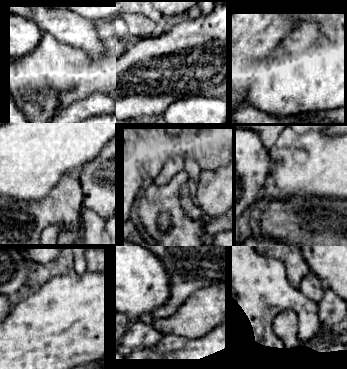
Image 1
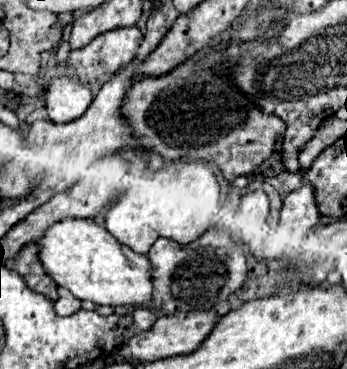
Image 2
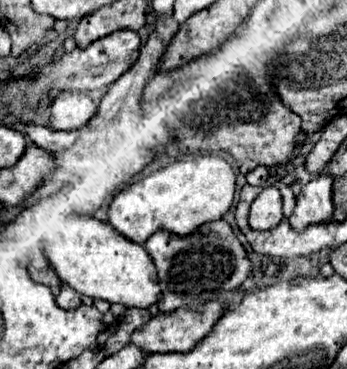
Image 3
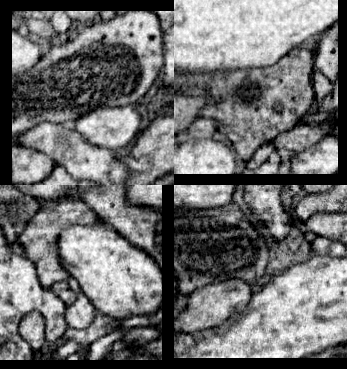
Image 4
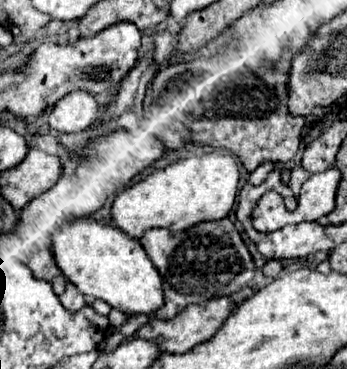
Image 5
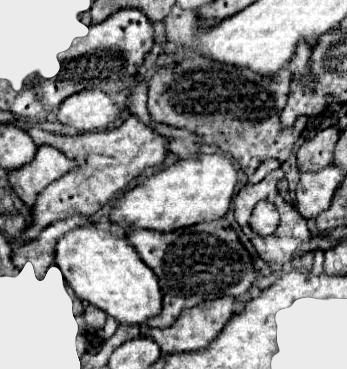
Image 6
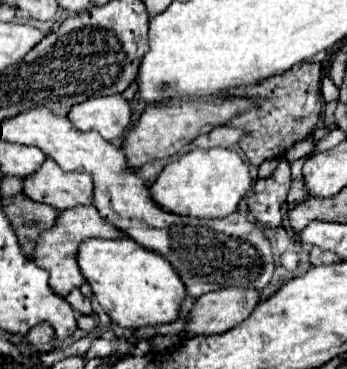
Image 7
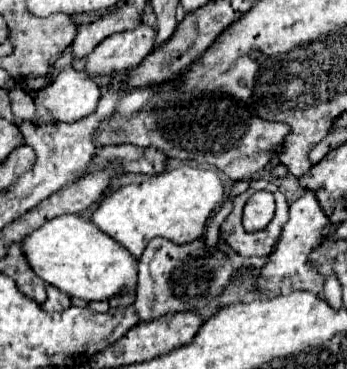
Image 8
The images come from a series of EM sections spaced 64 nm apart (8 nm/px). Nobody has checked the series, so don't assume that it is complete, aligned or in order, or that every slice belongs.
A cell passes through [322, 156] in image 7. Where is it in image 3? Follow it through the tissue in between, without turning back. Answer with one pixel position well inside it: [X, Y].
[316, 206]

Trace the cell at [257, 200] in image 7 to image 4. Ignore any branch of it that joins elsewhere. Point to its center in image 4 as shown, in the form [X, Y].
[262, 192]

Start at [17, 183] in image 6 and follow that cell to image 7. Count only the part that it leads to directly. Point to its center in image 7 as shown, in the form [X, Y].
[63, 191]

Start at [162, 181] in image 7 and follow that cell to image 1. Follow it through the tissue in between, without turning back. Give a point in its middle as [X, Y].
[321, 78]

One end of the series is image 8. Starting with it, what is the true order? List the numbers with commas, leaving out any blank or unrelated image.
8, 2, 3, 5, 6, 1, 4, 7

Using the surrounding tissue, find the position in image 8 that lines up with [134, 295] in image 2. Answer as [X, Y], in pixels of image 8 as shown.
[127, 293]

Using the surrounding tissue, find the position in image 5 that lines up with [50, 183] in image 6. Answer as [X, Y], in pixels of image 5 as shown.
[45, 188]

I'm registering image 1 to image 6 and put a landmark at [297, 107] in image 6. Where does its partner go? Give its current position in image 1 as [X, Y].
[57, 228]

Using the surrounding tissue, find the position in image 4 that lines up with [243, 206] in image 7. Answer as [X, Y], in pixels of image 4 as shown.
[242, 195]

